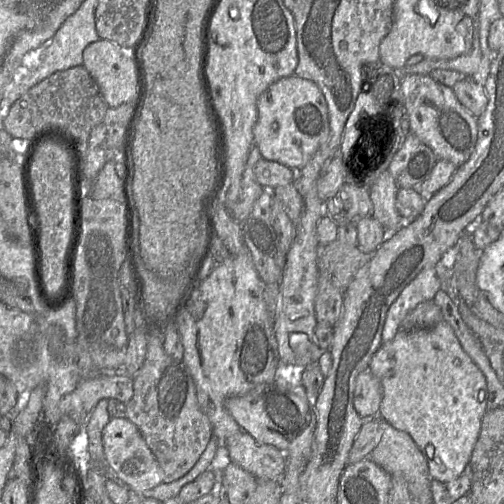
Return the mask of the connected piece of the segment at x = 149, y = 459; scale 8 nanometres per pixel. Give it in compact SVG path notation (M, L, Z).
M111 418L102 431L107 463L128 488L142 492L163 482L163 470L137 426L127 418Z

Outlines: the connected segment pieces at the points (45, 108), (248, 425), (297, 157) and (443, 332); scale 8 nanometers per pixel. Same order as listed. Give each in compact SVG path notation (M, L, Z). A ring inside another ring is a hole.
M83 65L76 66L52 74L18 99L4 121L4 129L13 138L29 139L47 126L57 126L75 137L85 149L93 129L103 121L108 108L88 71Z
M278 362L273 382L258 384L243 395L227 398L224 407L239 428L250 434L257 442L276 447L285 454L286 460L289 457L304 457L308 462L316 426L316 416L308 400L306 390L301 383L304 369L304 367Z
M293 74L270 85L257 100L258 118L253 128L254 145L264 159L293 170L303 168L329 134L326 100L319 87Z
M442 320L429 329L399 330L391 341L382 343L368 369L381 384L379 416L413 438L427 461L432 479L447 482L458 478L470 462L479 438L488 391L484 374L464 352L451 325Z

